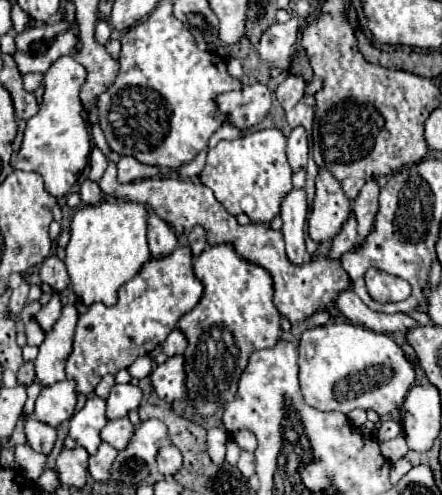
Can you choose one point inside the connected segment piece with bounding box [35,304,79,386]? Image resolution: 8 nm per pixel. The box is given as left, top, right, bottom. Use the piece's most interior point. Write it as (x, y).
(50, 365)

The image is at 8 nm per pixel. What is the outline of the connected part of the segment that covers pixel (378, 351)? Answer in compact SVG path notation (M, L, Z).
M327 322L303 332L299 340L299 380L305 402L323 412L343 412L349 414L355 408L375 410L379 416L387 416L403 406L407 392L415 386L415 364L405 356L405 352L387 334L373 332L365 326L355 324L335 324Z

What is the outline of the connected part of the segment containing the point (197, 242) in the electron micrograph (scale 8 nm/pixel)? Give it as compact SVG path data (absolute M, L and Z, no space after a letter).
M195 226L189 234L189 246L193 250L193 256L197 258L207 248L207 232L203 226Z

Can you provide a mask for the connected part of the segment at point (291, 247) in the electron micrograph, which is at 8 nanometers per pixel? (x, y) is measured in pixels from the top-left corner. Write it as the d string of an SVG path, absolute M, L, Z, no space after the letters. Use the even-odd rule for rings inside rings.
M291 190L281 204L281 220L283 220L283 236L287 246L287 258L291 264L305 264L305 224L307 224L307 202L303 190Z

